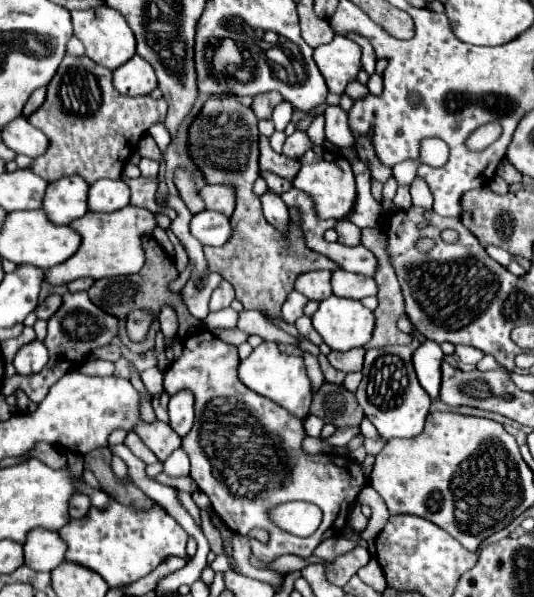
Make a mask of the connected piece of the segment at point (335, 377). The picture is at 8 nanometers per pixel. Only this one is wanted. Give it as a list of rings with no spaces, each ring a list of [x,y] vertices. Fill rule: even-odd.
[[[321,363],[321,369],[323,369],[323,375],[325,375],[325,381],[327,383],[343,383],[343,379],[345,379],[345,375],[341,373],[341,371],[337,371],[337,369],[333,369],[329,363]]]

